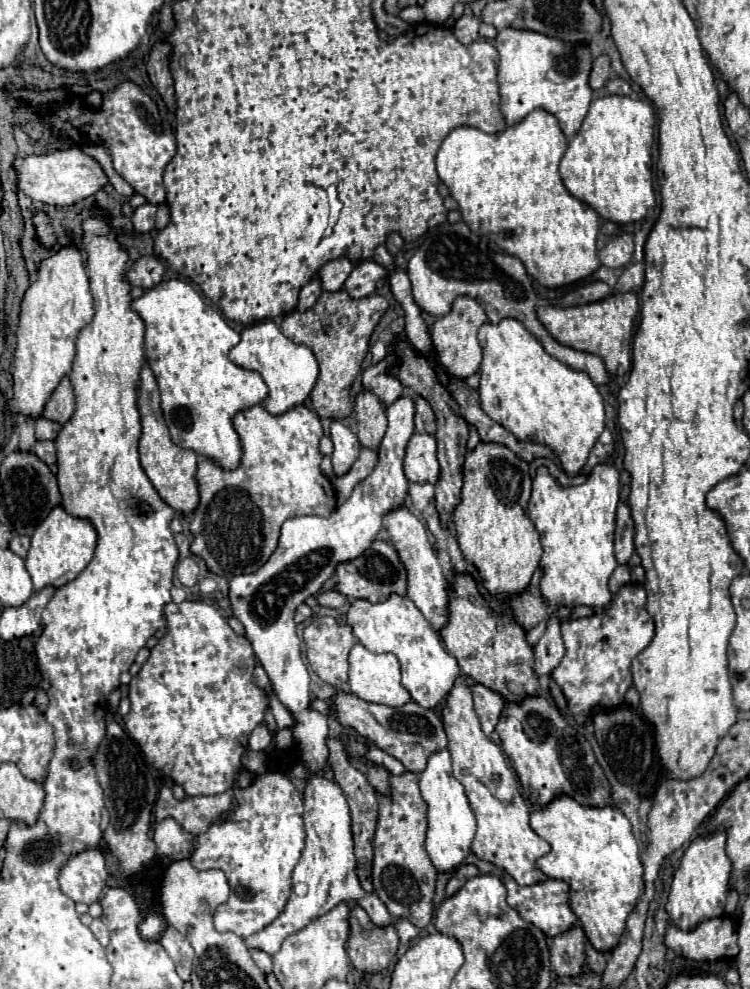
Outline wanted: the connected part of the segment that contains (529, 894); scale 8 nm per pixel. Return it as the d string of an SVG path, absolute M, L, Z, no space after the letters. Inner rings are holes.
M504 877L504 885L508 889L508 903L526 919L532 921L538 929L542 929L546 935L556 937L564 931L568 931L572 925L578 923L578 917L570 909L570 887L564 881L548 879L546 883L536 883L530 887L520 887L512 877Z

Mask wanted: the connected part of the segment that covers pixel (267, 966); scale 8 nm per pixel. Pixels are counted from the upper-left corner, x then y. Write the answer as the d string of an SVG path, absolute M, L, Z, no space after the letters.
M250 949L250 955L252 955L254 963L262 969L262 973L270 973L270 971L272 971L272 957L270 957L266 951Z

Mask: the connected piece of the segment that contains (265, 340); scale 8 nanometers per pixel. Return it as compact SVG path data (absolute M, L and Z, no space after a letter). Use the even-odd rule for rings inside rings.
M228 320L230 327L240 333L240 343L236 347L230 349L228 357L232 363L244 367L244 369L256 369L264 383L268 385L268 395L264 399L264 407L268 413L272 415L280 415L288 409L292 409L294 405L304 403L310 397L312 387L316 385L318 379L318 363L314 353L306 347L306 345L296 345L294 341L290 341L278 327L274 321L260 321L254 325L243 325Z

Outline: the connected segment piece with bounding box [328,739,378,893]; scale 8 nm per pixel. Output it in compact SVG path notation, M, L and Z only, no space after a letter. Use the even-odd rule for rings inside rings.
M330 739L328 741L330 747L330 759L328 763L334 767L334 779L336 783L344 789L346 801L350 805L350 813L352 813L352 837L354 837L354 855L356 855L356 875L360 879L360 885L366 893L372 893L372 839L374 839L374 829L376 829L376 819L378 819L378 793L376 789L368 783L366 775L362 771L358 771L356 767L350 765L342 745L338 739Z

